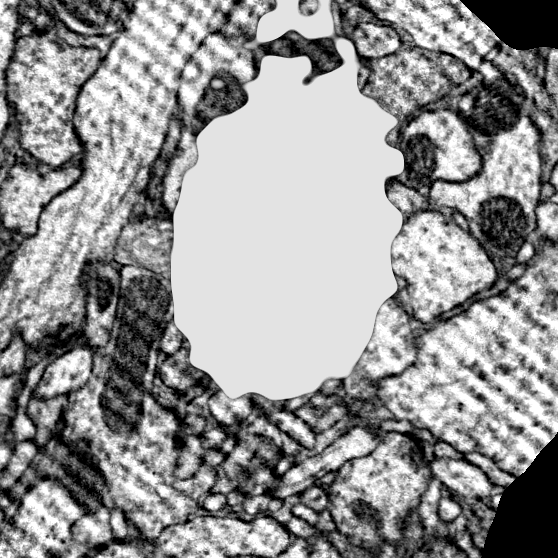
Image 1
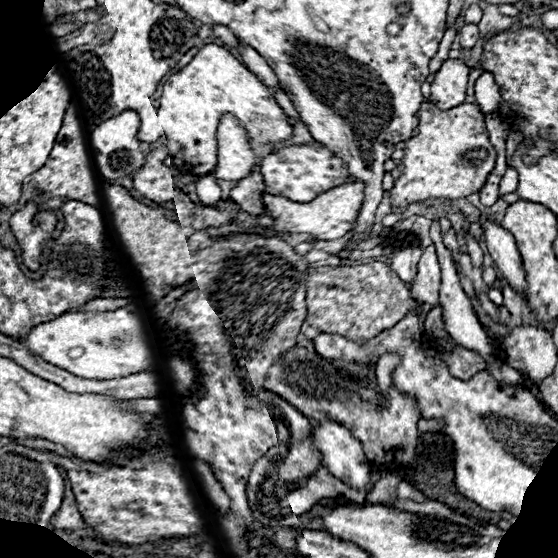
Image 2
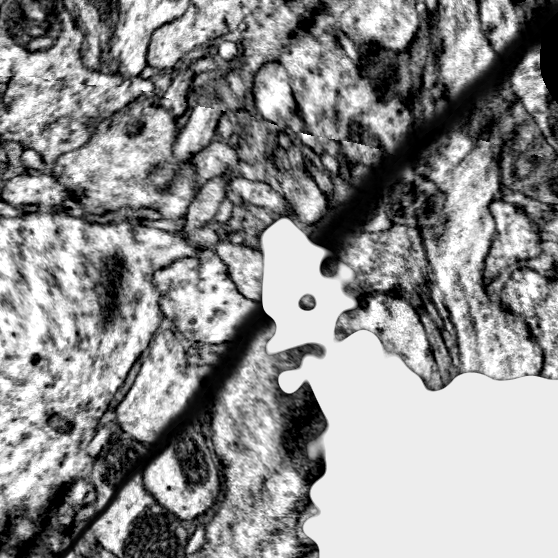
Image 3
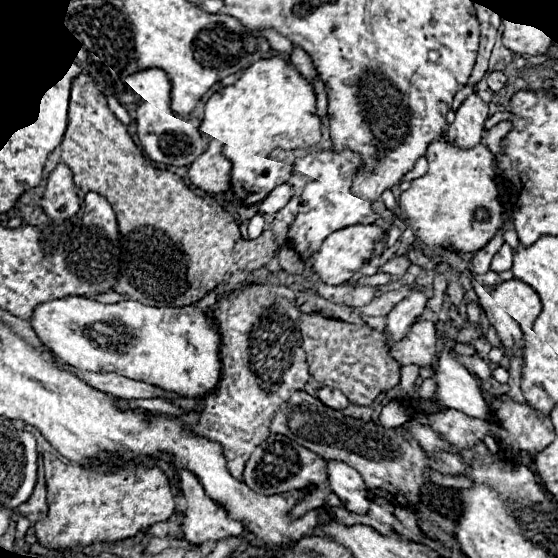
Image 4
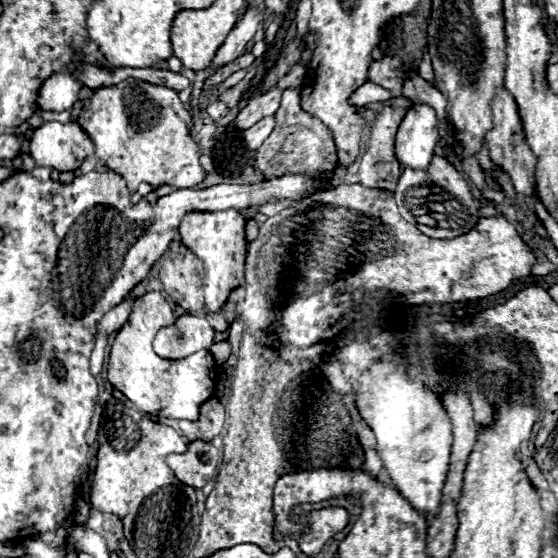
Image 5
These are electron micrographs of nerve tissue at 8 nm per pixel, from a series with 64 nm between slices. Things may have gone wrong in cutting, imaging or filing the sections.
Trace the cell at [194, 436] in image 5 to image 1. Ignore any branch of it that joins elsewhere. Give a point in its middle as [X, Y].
[400, 200]

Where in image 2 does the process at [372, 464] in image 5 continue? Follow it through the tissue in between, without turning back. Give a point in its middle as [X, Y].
[106, 304]

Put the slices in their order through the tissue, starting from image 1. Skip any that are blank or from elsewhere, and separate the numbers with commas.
1, 3, 4, 2, 5

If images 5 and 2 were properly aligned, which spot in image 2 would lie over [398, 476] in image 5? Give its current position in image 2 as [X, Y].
[62, 324]

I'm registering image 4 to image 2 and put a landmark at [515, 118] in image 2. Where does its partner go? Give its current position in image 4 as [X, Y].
[524, 181]

